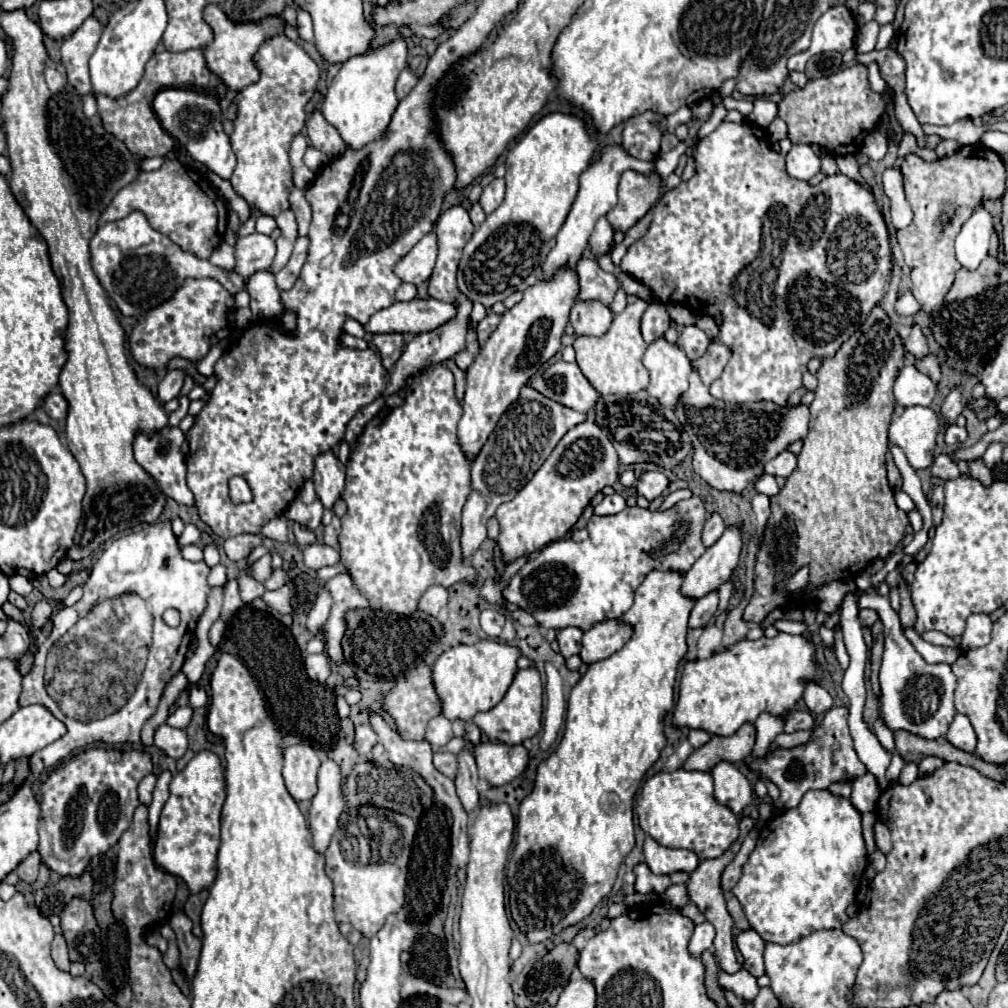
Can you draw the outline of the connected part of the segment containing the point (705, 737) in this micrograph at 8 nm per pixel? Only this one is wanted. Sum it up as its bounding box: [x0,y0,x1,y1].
[687,729,711,747]

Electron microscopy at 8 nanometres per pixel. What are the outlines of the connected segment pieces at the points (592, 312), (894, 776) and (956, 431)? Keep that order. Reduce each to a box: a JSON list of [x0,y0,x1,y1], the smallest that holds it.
[[569,301,613,335],[885,753,905,784],[945,425,967,445]]

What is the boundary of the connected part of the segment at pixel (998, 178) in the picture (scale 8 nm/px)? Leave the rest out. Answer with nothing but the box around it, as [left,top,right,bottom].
[897,143,1005,313]

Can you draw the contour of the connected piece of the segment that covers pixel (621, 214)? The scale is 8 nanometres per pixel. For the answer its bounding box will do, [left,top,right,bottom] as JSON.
[607,171,661,231]

